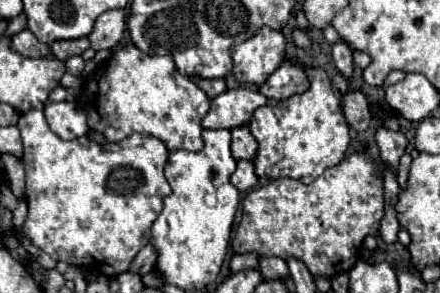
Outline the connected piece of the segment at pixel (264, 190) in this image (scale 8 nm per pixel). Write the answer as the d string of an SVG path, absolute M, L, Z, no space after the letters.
M368 145L364 151L358 151L346 157L336 167L330 167L320 175L314 183L304 185L296 179L276 179L264 187L248 191L242 201L242 221L236 227L236 235L232 239L234 253L256 253L260 259L264 257L280 257L288 261L296 257L304 261L312 277L334 277L338 273L346 273L354 267L362 253L362 241L368 235L378 233L378 225L382 219L384 197L382 197L382 183L376 177L376 159L378 147Z

